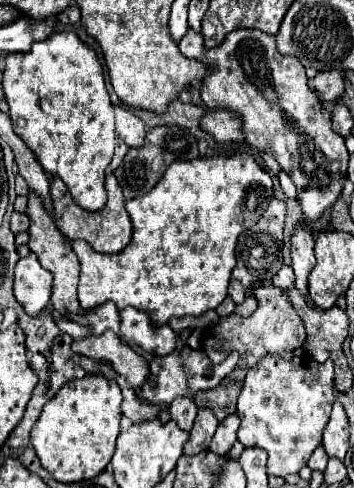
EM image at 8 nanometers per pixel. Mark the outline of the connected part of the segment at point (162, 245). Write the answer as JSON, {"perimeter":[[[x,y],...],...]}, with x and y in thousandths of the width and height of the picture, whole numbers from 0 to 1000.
{"perimeter":[[[701,314],[655,322],[599,318],[486,334],[435,391],[356,412],[356,432],[384,477],[350,514],[294,523],[271,518],[243,494],[203,494],[203,514],[226,527],[226,629],[254,633],[299,617],[322,617],[339,637],[356,629],[407,637],[435,670],[469,666],[486,650],[559,650],[588,633],[610,633],[638,613],[644,576],[667,543],[667,494],[746,441],[763,408],[768,367]]]}

